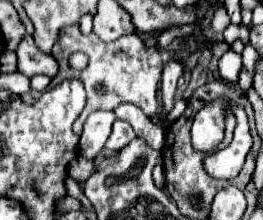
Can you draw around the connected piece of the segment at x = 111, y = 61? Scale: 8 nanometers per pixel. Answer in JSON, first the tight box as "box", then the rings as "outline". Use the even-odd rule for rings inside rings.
{"box":[53,26,167,134],"outline":[[[67,26],[67,30],[61,30],[61,38],[57,46],[53,48],[53,56],[57,58],[61,70],[57,78],[79,78],[85,82],[87,90],[87,106],[81,112],[81,116],[75,122],[75,132],[81,134],[83,120],[95,112],[95,110],[114,110],[123,102],[133,102],[137,104],[147,116],[155,118],[159,114],[159,100],[157,100],[157,90],[159,90],[159,78],[161,78],[161,68],[167,62],[167,50],[159,48],[145,48],[143,38],[139,34],[129,34],[121,36],[115,42],[101,42],[95,34],[83,36],[79,26]],[[73,52],[85,52],[89,56],[89,70],[75,70],[69,66],[69,56]],[[97,88],[103,88],[103,94],[97,94]]]}

